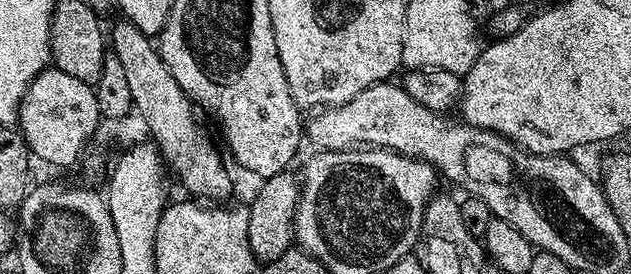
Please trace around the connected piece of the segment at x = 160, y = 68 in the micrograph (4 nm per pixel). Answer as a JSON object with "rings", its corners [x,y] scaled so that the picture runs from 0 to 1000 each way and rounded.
{"rings":[[[187,69],[181,109],[173,109],[171,164],[177,201],[190,215],[197,241],[197,277],[203,321],[209,332],[209,376],[216,412],[225,423],[228,453],[238,467],[242,526],[247,533],[268,628],[288,657],[300,715],[307,726],[352,726],[365,704],[365,631],[345,562],[345,544],[326,504],[323,474],[314,460],[307,431],[311,409],[295,336],[273,288],[273,259],[260,230],[260,215],[239,139],[230,135],[209,80]]]}

